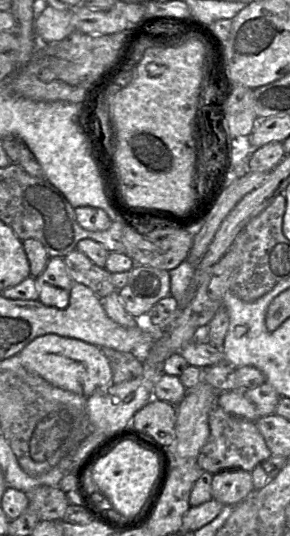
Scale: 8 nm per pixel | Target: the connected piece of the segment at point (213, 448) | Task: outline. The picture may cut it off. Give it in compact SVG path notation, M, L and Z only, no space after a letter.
M217 404L210 410L208 422L210 435L196 458L202 471L215 475L218 470L230 467L251 472L258 464L271 457L272 454L255 422L229 414Z

